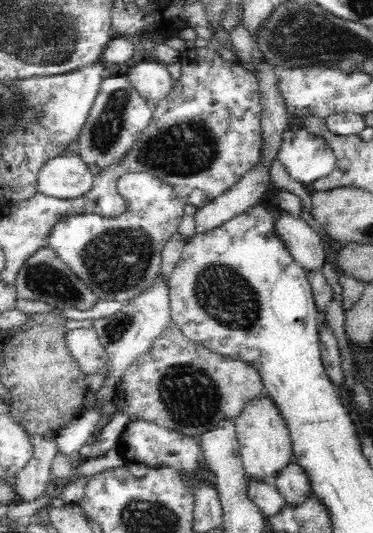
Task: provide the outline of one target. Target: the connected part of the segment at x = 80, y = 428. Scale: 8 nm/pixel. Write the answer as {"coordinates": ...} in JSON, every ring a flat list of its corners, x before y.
{"coordinates":[[100,404,98,408,86,409,80,412,79,416,66,424,63,428,55,432,59,448,67,455,71,452,78,452,83,444,86,444,98,432,98,421,100,420,100,409,104,405]]}

